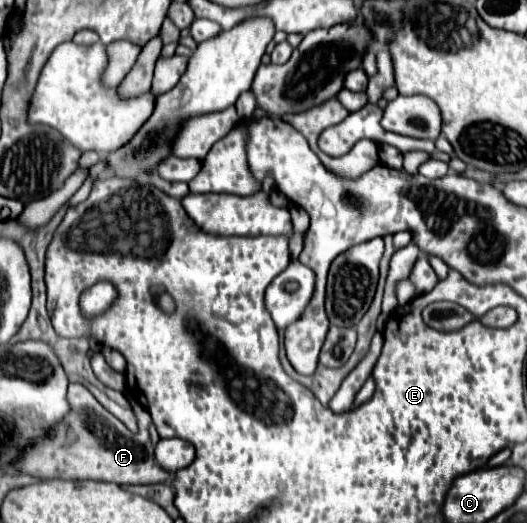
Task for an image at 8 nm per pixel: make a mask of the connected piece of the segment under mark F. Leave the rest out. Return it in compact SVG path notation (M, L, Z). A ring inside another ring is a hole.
M70 384L68 400L72 402L72 414L68 414L68 422L56 430L56 438L52 438L52 442L40 442L40 446L32 446L32 450L28 450L28 458L20 462L18 470L42 480L104 480L120 486L158 484L170 478L170 474L154 460L154 446L148 436L152 418L146 408L140 406L138 432L134 434L116 416L102 408L102 404L82 384Z

